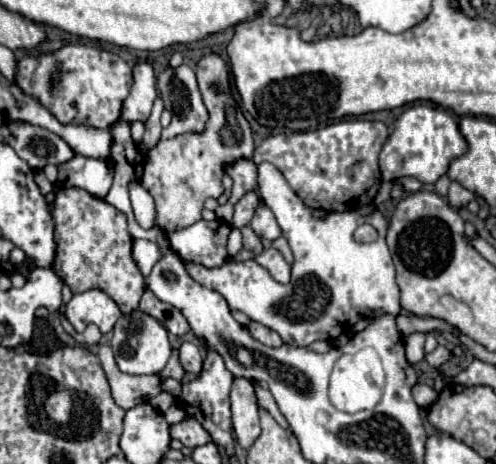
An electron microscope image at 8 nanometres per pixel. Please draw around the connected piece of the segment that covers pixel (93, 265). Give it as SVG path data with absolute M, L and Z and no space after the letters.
M81 188L59 190L53 204L55 220L55 260L53 272L71 288L73 294L99 288L111 296L123 314L137 310L145 280L131 258L133 238L127 230L127 218L101 198Z

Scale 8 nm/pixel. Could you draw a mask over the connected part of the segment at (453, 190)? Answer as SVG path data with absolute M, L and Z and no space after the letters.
M451 182L449 186L449 194L447 194L447 200L453 208L465 208L469 204L469 200L473 200L473 192L469 192L467 188L463 188L459 182Z

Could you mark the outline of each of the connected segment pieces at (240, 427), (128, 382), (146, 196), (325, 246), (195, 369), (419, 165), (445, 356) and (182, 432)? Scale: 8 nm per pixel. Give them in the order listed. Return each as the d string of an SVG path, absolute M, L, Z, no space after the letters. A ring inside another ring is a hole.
M243 378L233 380L231 412L233 412L233 428L237 434L237 442L243 448L249 448L261 434L259 404L251 380L243 380Z
M107 344L99 346L97 356L103 364L105 374L107 374L113 400L123 410L135 408L137 404L143 404L161 392L161 380L157 376L131 376L131 374L119 372L113 352Z
M133 182L129 192L131 192L131 204L133 204L133 212L135 212L139 226L153 228L155 226L155 202L151 200L151 194L139 182Z
M267 162L257 166L257 186L261 202L273 210L283 236L293 250L291 282L277 282L255 260L227 260L219 268L187 262L187 272L193 280L217 290L231 310L241 310L251 320L279 332L283 342L291 346L309 346L315 340L335 340L357 320L367 318L373 312L399 314L401 306L399 288L395 284L395 266L385 242L387 222L379 210L367 216L357 210L329 212L325 218L317 220L311 216L311 208L307 208L299 196L295 196L287 180L283 180L283 174ZM365 222L379 232L379 238L371 244L353 240L355 228Z
M183 342L181 348L179 348L179 360L183 364L183 368L195 376L199 376L199 372L203 370L203 358L201 358L201 352L195 344L191 342Z
M415 104L397 118L395 130L379 154L381 176L383 180L413 176L423 184L435 184L447 172L451 160L463 156L463 152L467 152L467 140L459 132L459 120L443 108Z
M437 346L431 354L425 356L425 360L427 360L431 366L441 366L443 362L449 360L449 356L451 356L451 354L449 354L449 350L447 350L445 346Z
M187 418L179 424L173 424L171 426L171 436L181 440L187 448L197 448L197 446L203 446L203 444L211 442L211 434L195 418Z

